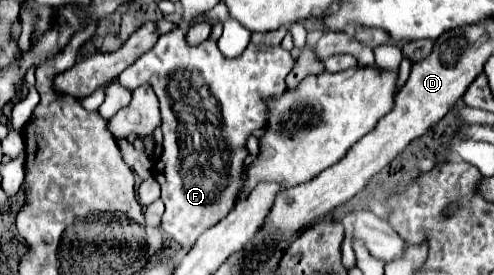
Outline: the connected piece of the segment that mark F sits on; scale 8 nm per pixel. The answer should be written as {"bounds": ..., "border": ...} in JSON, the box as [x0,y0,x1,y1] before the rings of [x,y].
{"bounds":[122,29,294,249],"border":[[[186,29],[162,35],[152,51],[144,53],[134,65],[128,67],[128,71],[122,73],[122,85],[134,91],[136,87],[148,83],[160,101],[160,129],[164,135],[164,151],[162,157],[154,163],[154,177],[162,187],[162,201],[166,205],[166,211],[162,215],[162,229],[174,241],[188,249],[190,245],[194,245],[202,229],[218,223],[234,207],[236,193],[244,181],[244,169],[238,169],[238,165],[242,165],[248,155],[246,139],[254,129],[262,129],[262,125],[266,123],[266,105],[262,99],[280,97],[286,91],[284,79],[292,71],[294,59],[290,51],[282,49],[280,45],[268,47],[254,43],[250,43],[240,57],[226,59],[222,57],[214,41],[204,41],[198,47],[190,47],[184,41],[184,35]]]}

